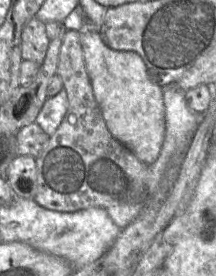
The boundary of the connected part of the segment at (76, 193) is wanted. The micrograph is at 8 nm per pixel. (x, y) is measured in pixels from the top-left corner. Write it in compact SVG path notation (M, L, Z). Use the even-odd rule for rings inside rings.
M67 29L64 33L57 75L67 93L68 108L56 132L35 157L36 192L33 200L46 209L58 212L123 207L119 211L110 210L113 222L123 230L155 193L170 159L179 152L187 151L200 115L188 107L186 91L176 85L163 87L164 140L157 160L153 164L145 164L118 142L106 127L86 69L79 31Z

